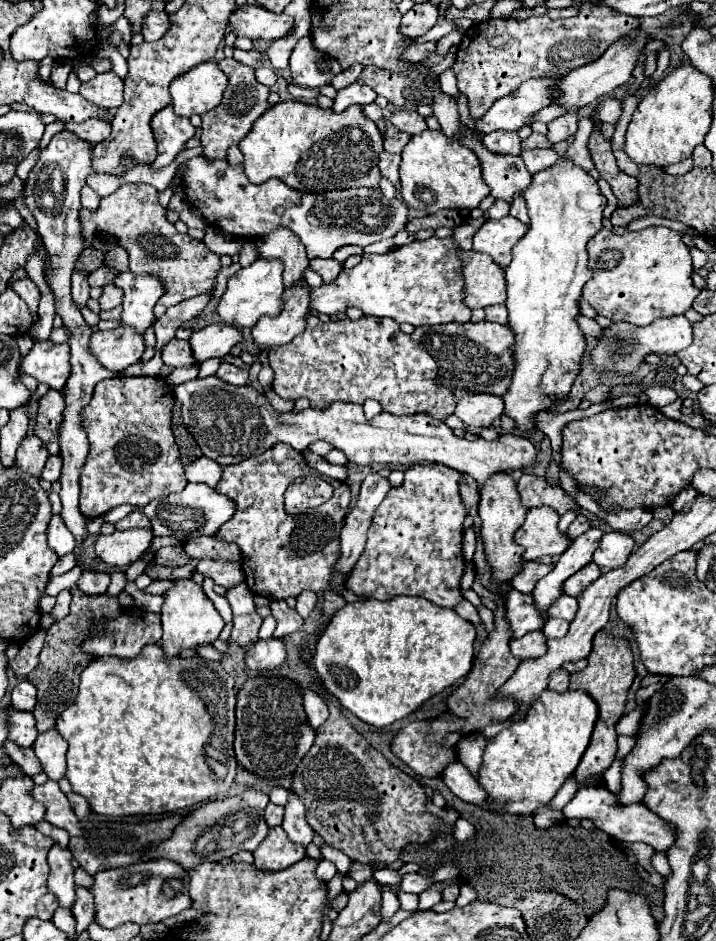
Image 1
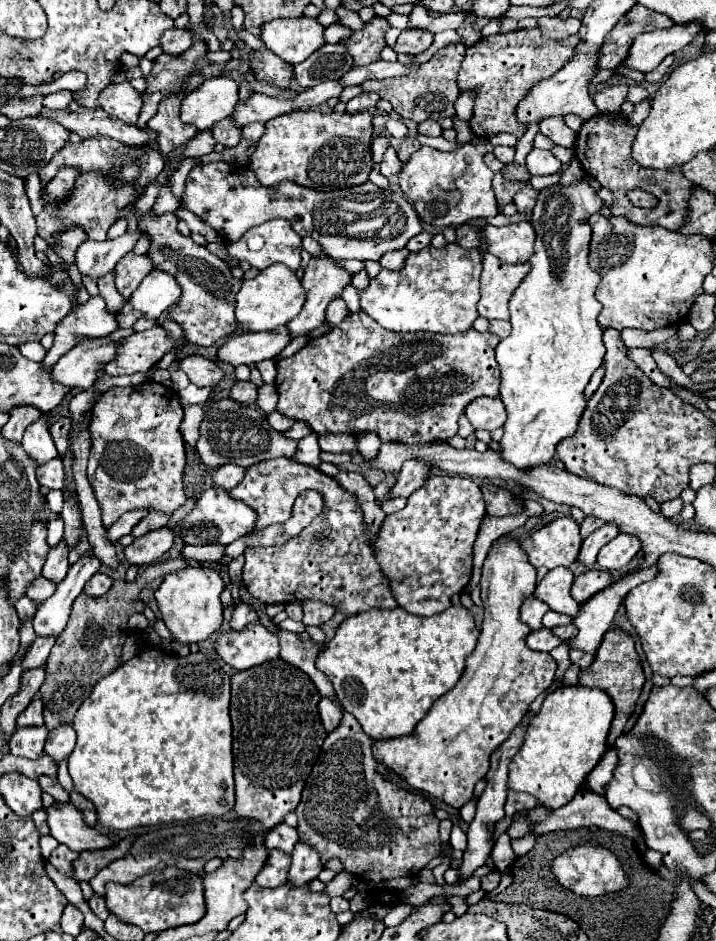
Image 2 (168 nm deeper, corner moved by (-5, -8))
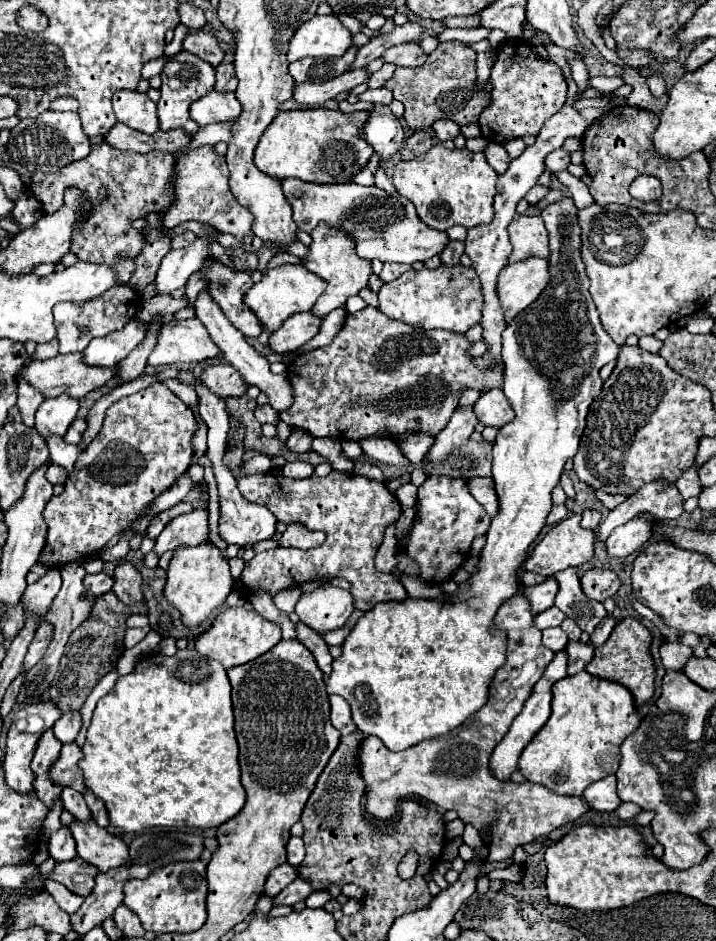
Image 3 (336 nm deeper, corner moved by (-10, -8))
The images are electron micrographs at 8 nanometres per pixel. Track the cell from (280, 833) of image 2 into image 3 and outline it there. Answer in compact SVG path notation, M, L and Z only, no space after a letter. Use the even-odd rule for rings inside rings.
M292 836L286 850L288 850L288 862L292 866L300 866L300 862L304 860L304 842L302 842L302 838Z

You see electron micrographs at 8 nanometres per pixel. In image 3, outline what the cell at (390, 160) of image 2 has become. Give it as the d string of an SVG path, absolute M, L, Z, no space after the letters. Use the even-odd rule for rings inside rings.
M374 104L364 126L364 136L382 158L394 156L404 142L402 124L386 104Z

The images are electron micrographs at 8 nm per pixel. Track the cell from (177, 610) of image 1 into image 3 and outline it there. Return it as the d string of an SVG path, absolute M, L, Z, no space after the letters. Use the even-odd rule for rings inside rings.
M206 542L198 546L180 546L174 552L174 558L168 566L168 582L164 588L166 600L182 612L182 622L186 626L198 626L204 622L232 592L234 578L230 576L228 560L222 556L222 552Z

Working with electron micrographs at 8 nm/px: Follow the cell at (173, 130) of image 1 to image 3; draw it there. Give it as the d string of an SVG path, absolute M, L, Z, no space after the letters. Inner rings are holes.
M182 50L176 56L172 56L168 60L168 64L164 64L164 68L160 72L160 78L162 78L162 88L160 88L162 98L157 102L160 129L167 131L182 127L186 128L186 132L196 134L200 126L190 118L188 108L194 100L206 96L214 88L214 68L210 64L206 64L204 60L200 60L198 56L194 56L192 52Z

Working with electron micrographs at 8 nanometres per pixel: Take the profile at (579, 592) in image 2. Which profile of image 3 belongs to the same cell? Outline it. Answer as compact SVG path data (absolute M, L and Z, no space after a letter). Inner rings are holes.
M588 570L582 576L582 590L590 600L604 602L606 598L612 598L620 588L620 580L612 570Z

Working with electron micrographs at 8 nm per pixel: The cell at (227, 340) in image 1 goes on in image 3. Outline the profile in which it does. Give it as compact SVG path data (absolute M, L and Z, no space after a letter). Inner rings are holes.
M300 312L290 316L290 320L286 320L286 324L282 324L280 330L276 330L270 336L270 348L272 352L278 354L288 354L288 352L296 352L300 346L304 346L308 340L312 340L318 330L320 330L322 318L314 316L312 312Z

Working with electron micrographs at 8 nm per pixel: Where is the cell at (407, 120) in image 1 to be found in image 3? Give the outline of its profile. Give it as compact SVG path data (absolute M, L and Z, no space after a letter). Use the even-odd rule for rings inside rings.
M448 118L438 120L432 128L434 128L434 132L436 132L436 136L438 136L440 140L454 140L454 138L460 134L460 126L458 126L456 122L448 120Z

